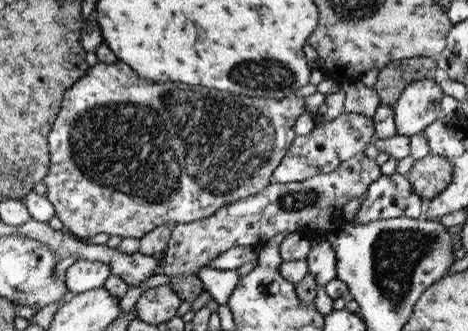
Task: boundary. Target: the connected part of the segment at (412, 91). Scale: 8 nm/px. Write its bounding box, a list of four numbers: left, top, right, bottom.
[393,79,442,137]

